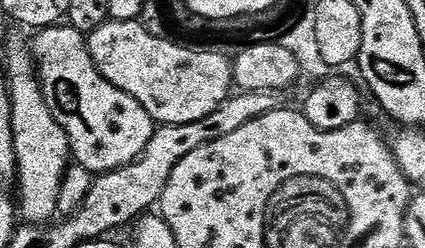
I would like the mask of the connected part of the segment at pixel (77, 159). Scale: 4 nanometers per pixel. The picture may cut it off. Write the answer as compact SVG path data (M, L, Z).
M52 26L38 29L34 36L30 46L41 90L53 118L69 138L74 163L92 174L129 166L149 146L157 127L145 106L102 76L89 54L84 33L70 26Z

